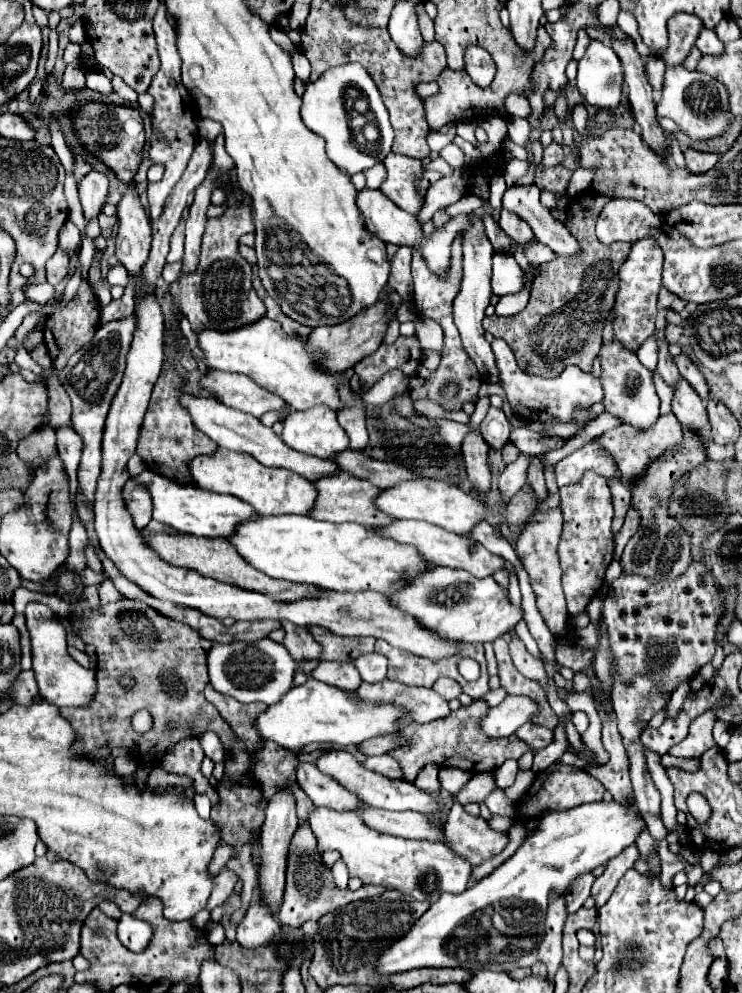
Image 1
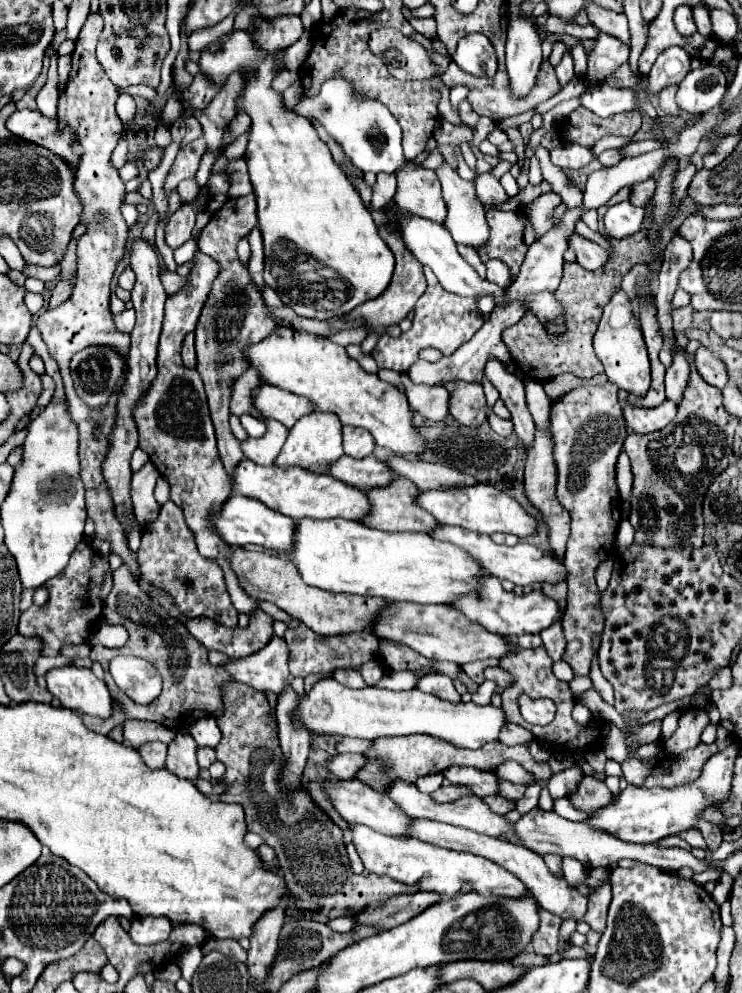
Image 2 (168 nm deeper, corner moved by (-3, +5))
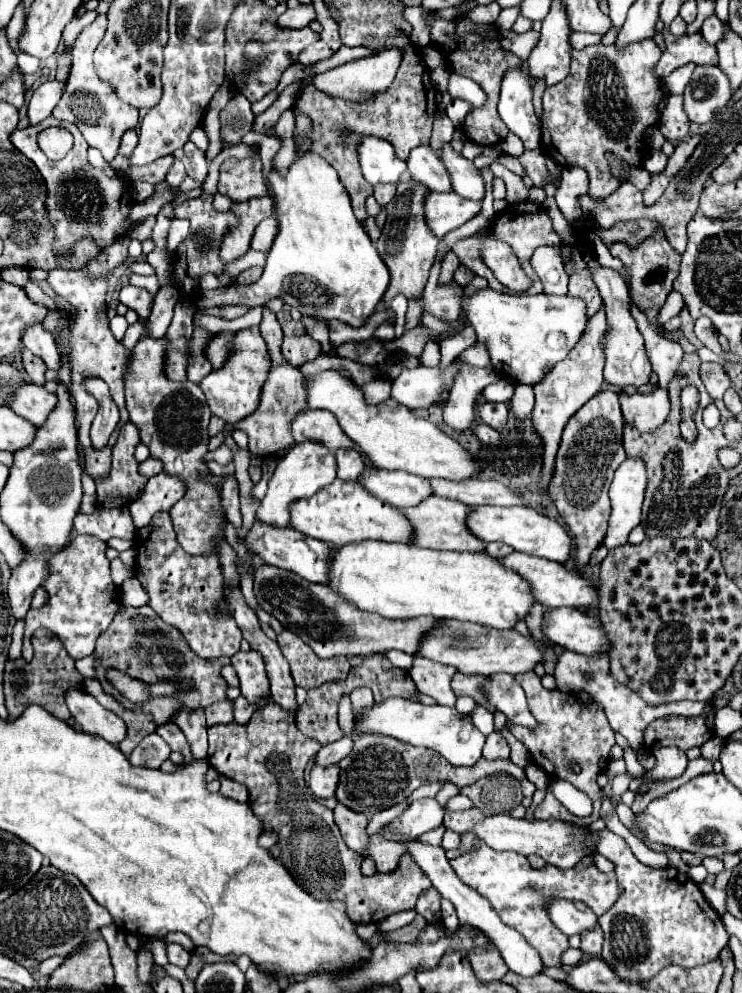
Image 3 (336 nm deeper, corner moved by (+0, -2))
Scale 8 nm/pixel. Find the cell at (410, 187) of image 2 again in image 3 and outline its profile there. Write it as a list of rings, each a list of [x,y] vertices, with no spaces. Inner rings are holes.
[[[428,191],[424,197],[424,217],[430,231],[442,239],[452,229],[458,229],[468,219],[472,219],[480,211],[480,203],[472,203],[468,199],[460,199],[460,195],[450,193],[434,193]]]

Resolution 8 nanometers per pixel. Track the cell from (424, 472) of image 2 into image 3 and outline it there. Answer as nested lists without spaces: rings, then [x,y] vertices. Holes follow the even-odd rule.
[[[430,479],[432,491],[438,497],[460,501],[466,505],[524,505],[524,501],[514,495],[508,487],[504,487],[498,481],[486,481],[486,479],[464,479],[464,481],[448,481],[448,479]]]

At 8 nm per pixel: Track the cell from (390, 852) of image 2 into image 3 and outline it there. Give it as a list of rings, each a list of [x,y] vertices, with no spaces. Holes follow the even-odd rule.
[[[478,841],[476,851],[450,859],[450,867],[462,883],[488,899],[498,917],[506,925],[522,933],[524,939],[528,939],[528,943],[540,953],[542,963],[550,967],[562,967],[560,957],[568,949],[568,937],[548,919],[548,913],[544,909],[544,897],[570,897],[584,901],[598,917],[604,915],[618,899],[616,875],[602,873],[600,869],[596,869],[596,865],[584,863],[584,859],[572,869],[558,869],[554,865],[546,865],[544,869],[536,871],[530,867],[524,855],[512,851],[500,853]]]

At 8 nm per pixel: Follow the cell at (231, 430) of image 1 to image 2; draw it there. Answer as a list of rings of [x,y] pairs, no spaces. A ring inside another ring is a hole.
[[[373,454],[363,460],[355,460],[351,456],[341,456],[341,460],[331,464],[329,474],[333,478],[343,480],[345,484],[357,486],[361,490],[385,488],[387,484],[391,484],[391,480],[397,480],[397,474],[391,472],[391,468],[387,468],[387,464],[379,458],[375,458]]]

